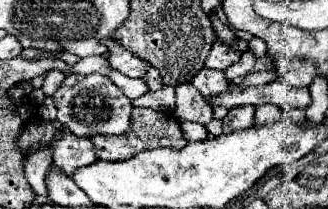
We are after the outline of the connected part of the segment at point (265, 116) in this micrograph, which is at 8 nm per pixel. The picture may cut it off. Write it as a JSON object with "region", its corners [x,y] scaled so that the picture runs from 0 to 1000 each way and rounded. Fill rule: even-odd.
{"region":[[[802,498],[802,507],[784,507],[777,603],[814,593],[814,584],[838,584],[851,565],[863,565],[863,536],[851,526],[851,507],[838,507],[838,498]]]}

